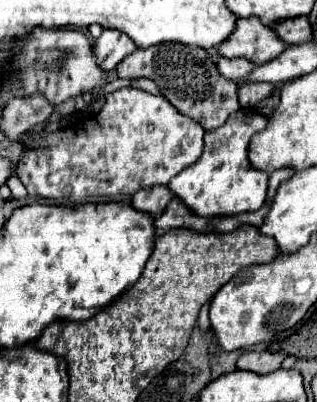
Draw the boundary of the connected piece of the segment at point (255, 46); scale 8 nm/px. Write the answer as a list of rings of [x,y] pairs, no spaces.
[[[257,17],[237,19],[235,33],[219,45],[217,53],[221,57],[243,57],[255,65],[263,65],[285,51],[287,45],[279,41],[271,27],[265,27]]]

